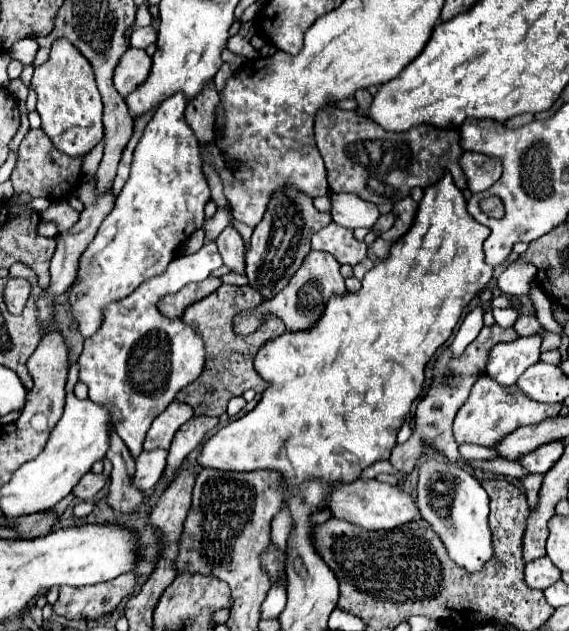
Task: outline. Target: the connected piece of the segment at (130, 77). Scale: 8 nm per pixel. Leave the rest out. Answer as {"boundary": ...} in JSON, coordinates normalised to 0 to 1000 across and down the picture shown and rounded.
{"boundary":[[[227,76],[206,108],[202,108],[202,139],[213,149],[213,155],[223,155],[244,133],[255,130],[255,124],[262,124],[262,111],[265,111],[265,89],[255,79],[241,79],[241,76]]]}

